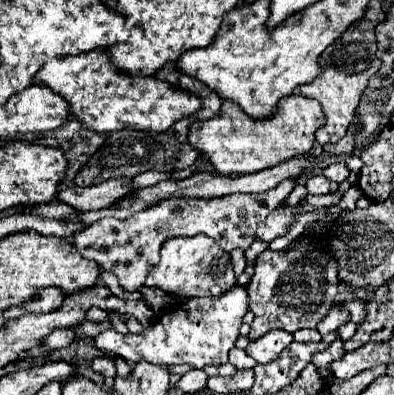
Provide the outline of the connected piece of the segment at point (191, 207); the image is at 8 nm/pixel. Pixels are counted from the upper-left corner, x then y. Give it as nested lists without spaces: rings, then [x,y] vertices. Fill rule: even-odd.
[[[282,181],[278,189],[270,189],[258,195],[228,195],[218,199],[162,199],[128,219],[104,217],[102,221],[74,235],[74,243],[84,257],[94,259],[102,269],[114,273],[124,291],[138,291],[144,285],[148,271],[158,265],[158,251],[166,239],[204,233],[216,239],[224,251],[232,251],[236,247],[248,249],[250,243],[256,239],[256,227],[284,203],[284,199],[292,193],[294,185],[296,181]]]

